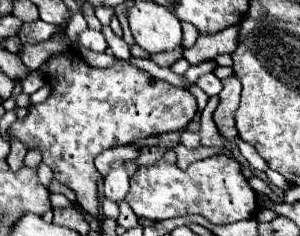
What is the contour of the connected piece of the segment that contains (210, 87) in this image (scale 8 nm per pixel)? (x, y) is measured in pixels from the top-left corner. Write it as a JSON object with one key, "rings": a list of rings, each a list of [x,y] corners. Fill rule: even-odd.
{"rings":[[[208,73],[208,75],[202,75],[198,79],[198,87],[206,93],[206,95],[218,95],[222,91],[222,81],[214,75],[214,73]]]}

